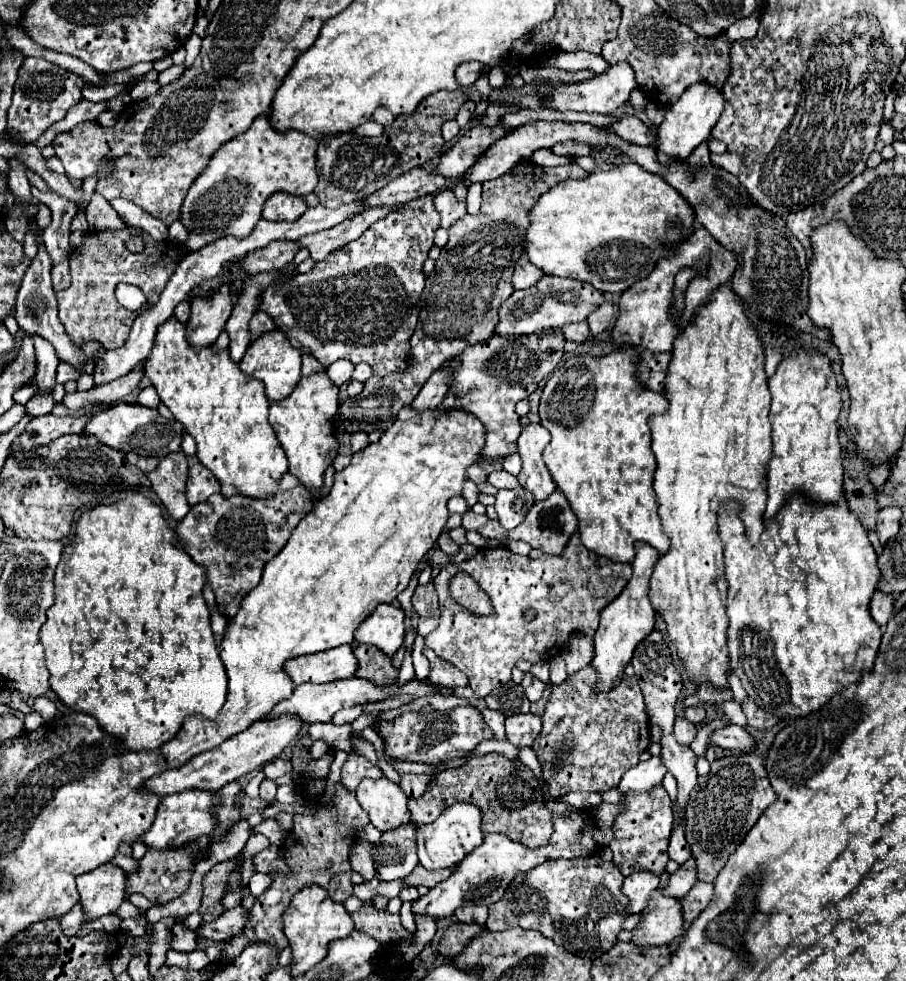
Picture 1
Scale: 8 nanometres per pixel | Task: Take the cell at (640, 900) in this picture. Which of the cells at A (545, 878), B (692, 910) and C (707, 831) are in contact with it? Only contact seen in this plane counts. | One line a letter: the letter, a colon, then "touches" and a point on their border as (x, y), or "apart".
A: touches (626, 896)
B: apart
C: apart

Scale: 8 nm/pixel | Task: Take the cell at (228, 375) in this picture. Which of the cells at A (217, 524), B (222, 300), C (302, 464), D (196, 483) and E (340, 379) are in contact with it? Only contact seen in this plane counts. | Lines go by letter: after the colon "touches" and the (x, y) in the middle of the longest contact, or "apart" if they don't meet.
A: touches (248, 496)
B: touches (191, 344)
C: touches (277, 438)
D: touches (212, 474)
E: apart

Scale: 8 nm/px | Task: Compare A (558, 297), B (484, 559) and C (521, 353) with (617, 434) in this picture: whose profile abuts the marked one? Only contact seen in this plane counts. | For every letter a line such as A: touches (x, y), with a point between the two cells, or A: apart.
A: apart
B: touches (599, 554)
C: touches (553, 370)

